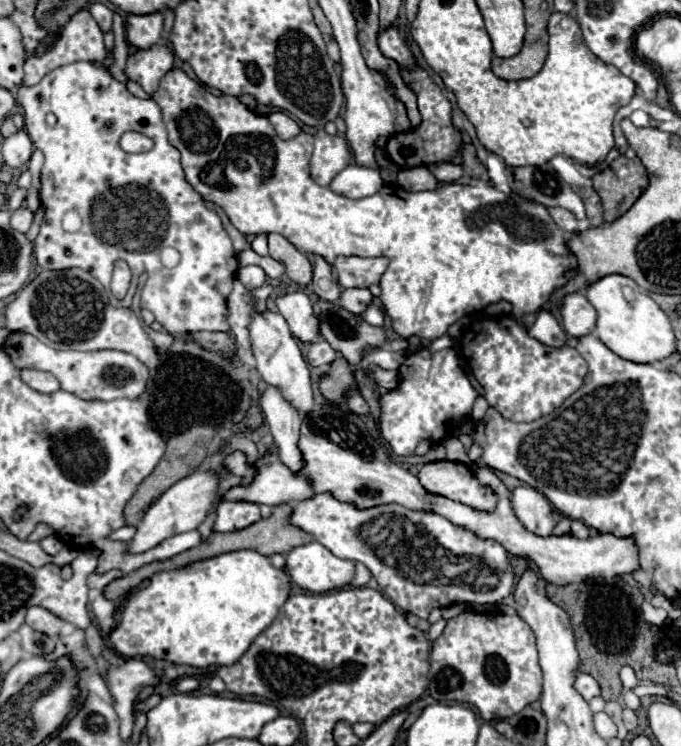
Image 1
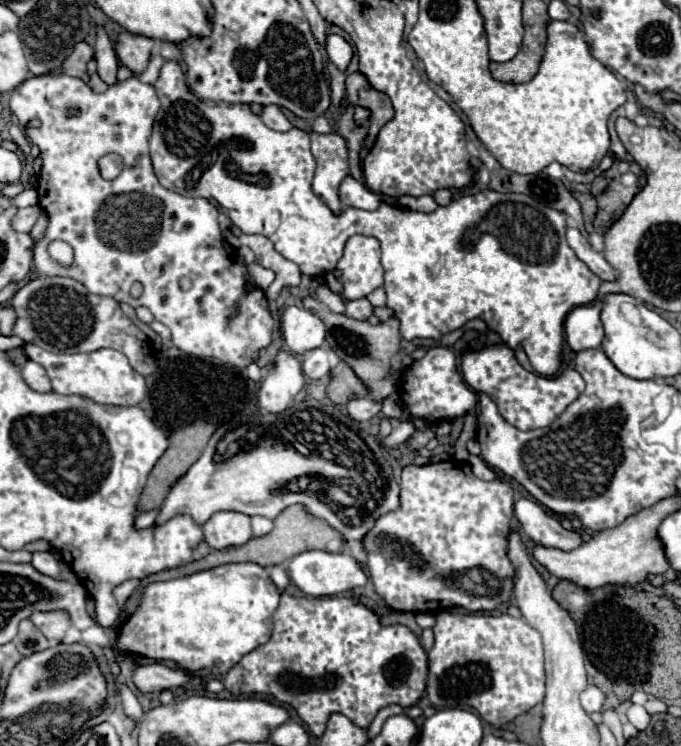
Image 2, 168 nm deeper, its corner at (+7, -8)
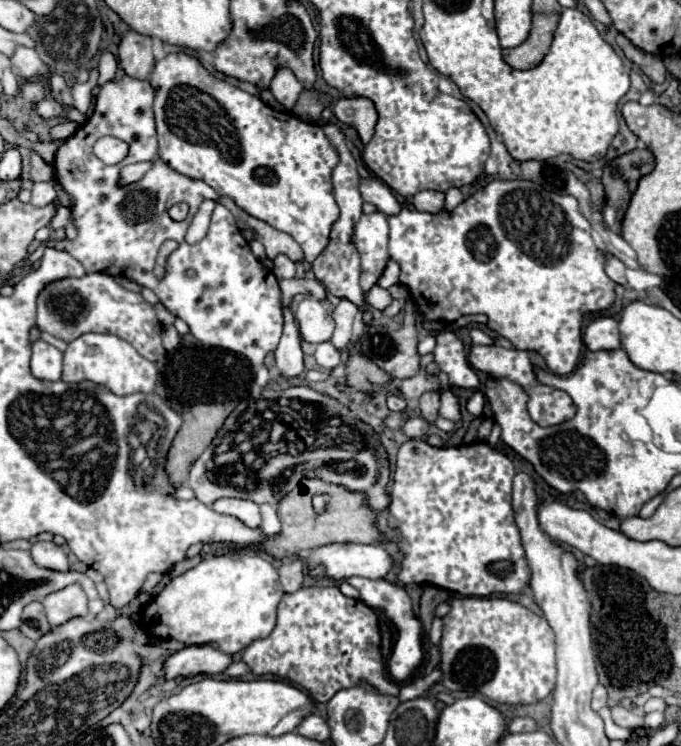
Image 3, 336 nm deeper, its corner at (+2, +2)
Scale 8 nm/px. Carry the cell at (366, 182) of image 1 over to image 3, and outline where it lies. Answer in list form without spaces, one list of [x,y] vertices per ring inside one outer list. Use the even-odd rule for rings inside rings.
[[[375,177],[361,179],[361,195],[367,203],[373,203],[385,215],[397,215],[401,211],[401,205],[391,187]]]

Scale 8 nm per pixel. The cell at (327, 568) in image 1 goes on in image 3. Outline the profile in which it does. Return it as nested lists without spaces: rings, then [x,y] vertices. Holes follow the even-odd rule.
[[[331,543],[313,551],[305,561],[311,565],[325,565],[331,579],[347,579],[353,575],[367,579],[383,579],[391,567],[393,559],[381,545],[355,545],[355,543]]]

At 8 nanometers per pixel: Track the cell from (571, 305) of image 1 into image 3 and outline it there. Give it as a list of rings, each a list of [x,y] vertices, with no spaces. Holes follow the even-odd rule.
[[[605,315],[595,317],[587,325],[583,341],[585,341],[587,349],[591,349],[591,351],[621,349],[621,337],[619,337],[617,321],[613,317],[605,317]]]

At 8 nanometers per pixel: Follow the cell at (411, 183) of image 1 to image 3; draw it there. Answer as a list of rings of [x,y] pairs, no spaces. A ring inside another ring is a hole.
[[[421,191],[413,197],[413,205],[417,211],[427,211],[427,213],[439,213],[443,211],[445,205],[445,195],[439,191]]]

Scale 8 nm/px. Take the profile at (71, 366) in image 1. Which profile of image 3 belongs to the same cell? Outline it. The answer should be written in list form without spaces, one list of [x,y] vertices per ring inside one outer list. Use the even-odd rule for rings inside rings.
[[[85,333],[73,339],[63,351],[63,381],[81,383],[85,379],[107,387],[115,395],[131,395],[139,391],[151,393],[157,381],[157,367],[155,363],[139,355],[131,343],[117,335]]]

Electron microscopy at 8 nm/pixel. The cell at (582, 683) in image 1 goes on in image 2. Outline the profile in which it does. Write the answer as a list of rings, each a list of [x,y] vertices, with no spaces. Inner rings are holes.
[[[588,685],[580,693],[580,701],[582,701],[582,707],[586,713],[594,713],[594,711],[600,711],[600,707],[604,703],[604,695],[602,695],[602,691],[598,691],[598,687]]]

